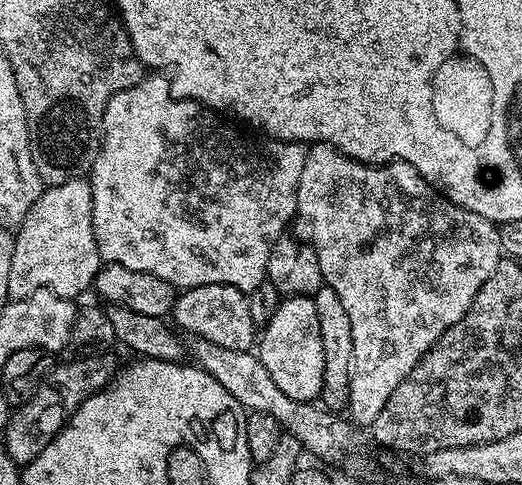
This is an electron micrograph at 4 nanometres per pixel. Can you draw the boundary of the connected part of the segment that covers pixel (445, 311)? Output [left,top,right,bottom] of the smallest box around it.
[294,143,502,428]

